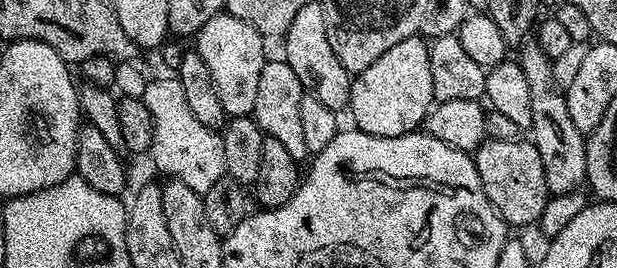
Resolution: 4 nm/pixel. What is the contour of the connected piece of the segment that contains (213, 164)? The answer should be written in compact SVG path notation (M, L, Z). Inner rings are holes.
M150 78L140 98L147 105L153 122L153 140L148 154L153 155L154 165L165 177L183 181L183 185L195 189L195 193L204 197L215 181L226 178L223 141L214 128L203 125L203 121L191 113L179 79L165 78L169 79Z

